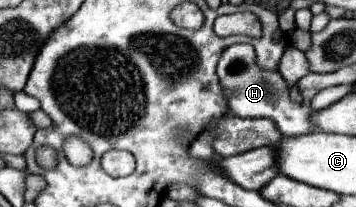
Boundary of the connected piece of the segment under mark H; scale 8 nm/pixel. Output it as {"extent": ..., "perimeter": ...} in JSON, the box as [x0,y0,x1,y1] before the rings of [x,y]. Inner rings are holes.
{"extent":[216,44,314,136],"perimeter":[[[236,44],[222,52],[216,74],[226,94],[230,114],[250,118],[270,118],[282,136],[300,136],[314,130],[310,124],[310,108],[290,98],[290,86],[276,70],[264,70],[256,64],[256,52],[250,44]]]}

